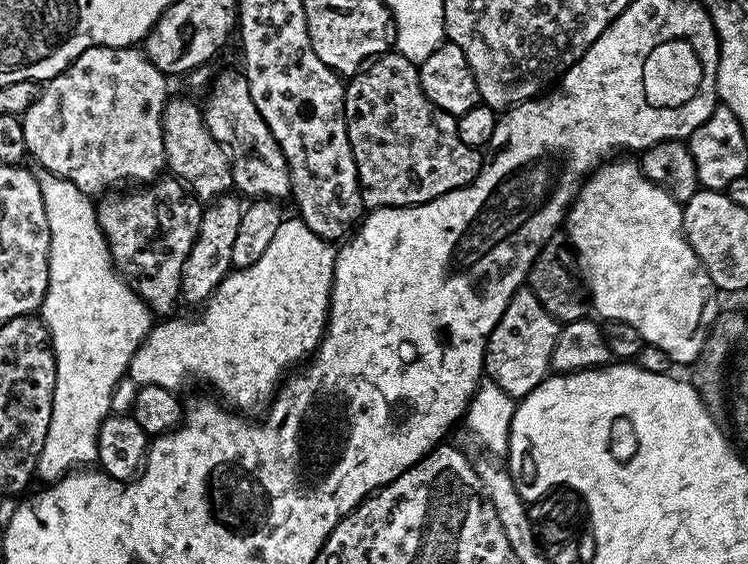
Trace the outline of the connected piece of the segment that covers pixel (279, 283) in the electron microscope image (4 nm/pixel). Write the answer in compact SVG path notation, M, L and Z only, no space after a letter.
M284 218L274 233L274 238L270 241L270 246L266 247L262 256L253 265L245 268L237 268L225 276L224 281L212 291L206 303L199 309L200 317L197 320L172 320L164 318L159 322L153 323L146 338L134 350L134 358L130 358L128 376L134 378L134 382L140 386L162 386L166 390L176 392L180 390L187 380L205 380L218 395L225 405L231 406L236 410L248 410L244 408L256 408L260 403L271 401L278 385L285 379L289 370L295 369L301 362L307 361L308 357L316 351L320 344L320 339L324 336L324 327L328 324L328 307L330 306L330 294L332 293L332 279L334 278L334 268L336 262L337 249L333 241L323 240L310 226L306 226L304 221L299 218Z

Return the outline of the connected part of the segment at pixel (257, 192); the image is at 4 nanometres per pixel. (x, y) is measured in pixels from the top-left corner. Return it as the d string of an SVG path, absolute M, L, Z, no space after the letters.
M239 71L228 72L212 84L208 101L203 101L204 121L214 138L227 151L232 162L232 183L248 198L287 197L292 191L288 163L270 134L270 126L258 114L254 98L250 98L248 80Z

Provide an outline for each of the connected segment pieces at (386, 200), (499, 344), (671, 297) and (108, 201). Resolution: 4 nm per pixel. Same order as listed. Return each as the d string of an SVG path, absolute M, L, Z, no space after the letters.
M389 50L382 56L377 56L367 66L360 69L355 76L347 81L344 90L344 117L348 123L348 137L350 138L350 150L354 150L354 162L358 170L358 182L360 183L360 193L362 194L362 202L365 209L373 208L405 208L406 206L414 206L422 202L430 202L434 198L438 198L442 194L446 194L450 190L458 190L464 188L467 184L475 180L482 167L481 149L466 146L466 142L462 142L462 138L458 138L458 126L456 125L456 117L451 116L446 110L442 110L438 106L434 106L434 102L430 102L430 98L426 98L426 94L420 85L420 70L411 60L407 60L402 53Z
M521 286L510 298L502 318L494 326L488 336L486 350L484 351L484 376L506 392L506 394L519 398L530 394L534 386L538 386L549 375L554 354L554 342L558 342L561 325L538 302L532 289Z
M620 158L609 159L595 168L580 185L580 192L566 217L567 243L579 267L586 273L586 288L597 317L630 322L645 344L662 350L673 365L691 366L700 357L708 329L717 318L718 289L710 282L710 274L706 274L698 254L694 254L684 237L683 207L669 192L662 190L662 186L650 182L635 159L616 159Z
M157 178L143 186L132 186L129 192L124 190L112 190L99 197L96 204L96 218L100 223L102 234L108 243L108 249L112 255L112 263L117 272L128 281L132 289L144 299L144 305L157 317L164 318L175 306L176 300L181 299L180 283L184 263L192 249L194 238L198 234L200 214L202 211L201 201L195 196L186 194L186 189L175 178Z

